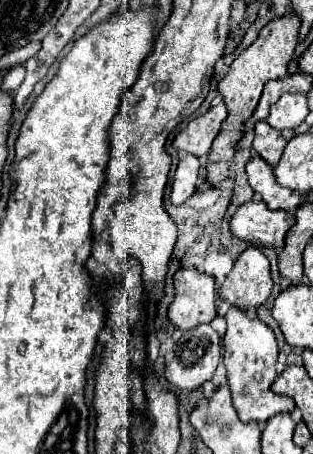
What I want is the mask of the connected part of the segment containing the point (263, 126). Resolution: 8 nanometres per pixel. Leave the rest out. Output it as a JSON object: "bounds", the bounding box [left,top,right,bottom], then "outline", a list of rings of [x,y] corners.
{"bounds":[253,122,287,166],"outline":[[[257,122],[255,124],[255,138],[253,138],[253,150],[265,158],[271,166],[275,166],[281,160],[281,154],[285,150],[287,140],[283,138],[283,134],[269,126],[267,122]]]}

